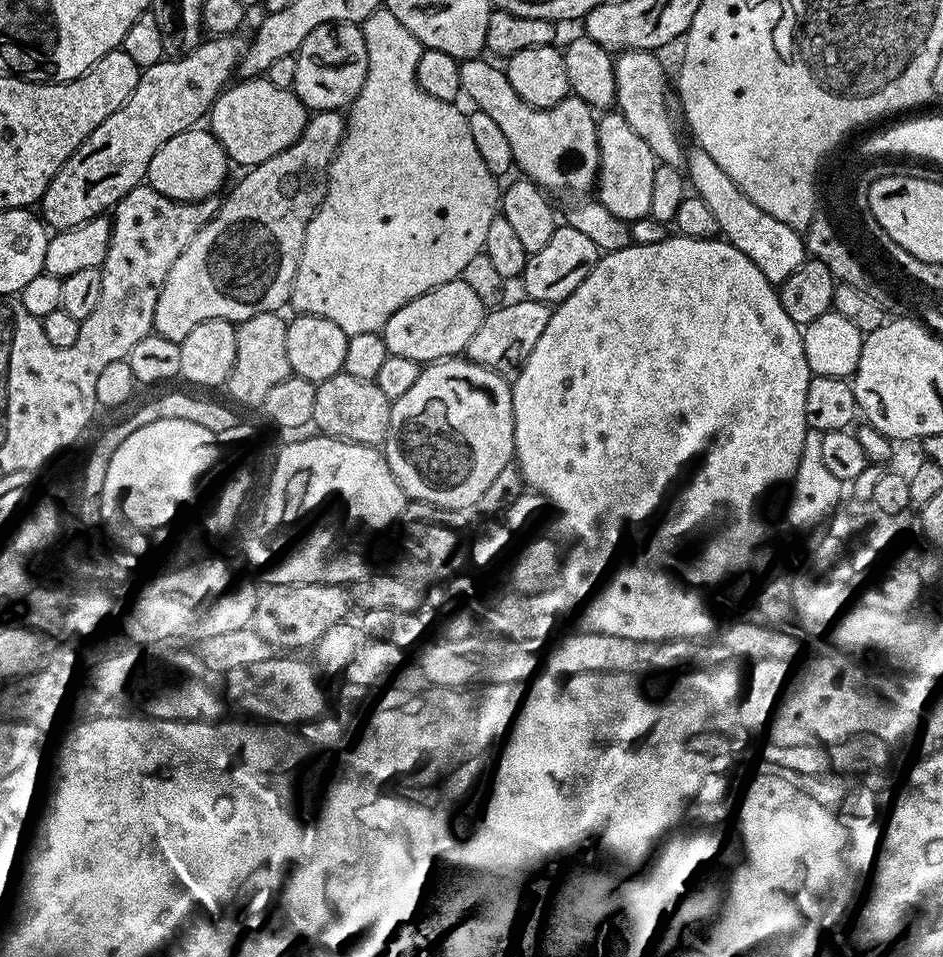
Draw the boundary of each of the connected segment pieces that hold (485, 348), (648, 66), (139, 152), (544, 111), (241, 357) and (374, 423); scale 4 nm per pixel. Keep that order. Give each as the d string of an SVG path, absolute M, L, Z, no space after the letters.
M519 298L511 304L505 302L489 311L484 317L482 326L474 333L474 338L465 346L463 355L475 362L494 370L498 375L508 378L526 362L530 350L542 338L542 330L546 330L546 322L550 322L552 308L549 305Z
M630 51L621 53L614 63L617 109L626 118L626 122L637 131L638 136L650 146L650 150L654 151L659 163L681 167L686 152L679 136L676 135L676 126L670 119L670 82L661 62L657 60L655 53Z
M243 35L234 36L213 36L200 43L193 52L188 52L184 56L175 58L165 58L159 60L154 66L143 69L138 78L138 86L130 98L98 130L94 130L66 158L62 170L54 174L50 186L44 191L44 197L40 199L38 205L39 215L49 229L59 230L62 228L73 228L82 226L82 222L90 222L96 216L105 215L109 210L115 209L116 203L130 190L134 190L139 184L145 183L150 170L150 158L174 138L174 134L182 134L187 128L195 128L201 123L200 120L209 115L212 110L212 103L219 98L220 93L229 87L234 73L239 69L240 59L244 57L246 40Z
M484 59L461 63L460 91L476 103L473 104L475 111L490 114L490 118L494 118L494 122L506 133L513 165L521 168L524 171L521 173L545 193L591 193L596 186L596 172L600 169L594 109L571 94L549 108L532 108L514 94L507 71L503 67L495 68L491 59Z
M267 312L254 314L254 318L246 318L236 324L236 345L234 346L234 366L228 375L226 391L240 404L263 405L270 386L282 382L287 376L292 375L290 358L286 358L286 330L288 320L280 312Z
M342 371L316 385L312 424L317 433L332 436L335 440L374 448L383 445L386 429L390 426L391 409L392 401L378 390L375 380L354 378Z

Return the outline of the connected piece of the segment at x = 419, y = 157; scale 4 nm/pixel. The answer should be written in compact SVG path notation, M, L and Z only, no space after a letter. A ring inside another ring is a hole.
M383 6L376 8L367 18L362 21L364 37L366 38L366 50L368 51L368 69L366 70L366 82L362 90L352 101L346 112L346 123L344 126L344 137L336 157L328 167L328 185L324 200L318 206L314 218L306 226L306 238L302 246L302 254L298 262L298 270L294 274L292 283L292 299L290 308L293 313L301 316L317 316L318 318L330 318L334 326L342 326L342 330L348 337L354 334L370 334L380 332L390 322L390 314L394 310L402 310L406 302L414 302L422 294L434 290L451 280L463 277L466 266L479 252L484 251L486 233L490 222L498 214L502 188L497 177L486 170L482 163L482 157L478 155L478 149L474 146L474 137L470 134L467 115L459 112L453 101L442 98L430 98L425 90L420 88L416 80L416 71L421 56L422 45L390 10Z

